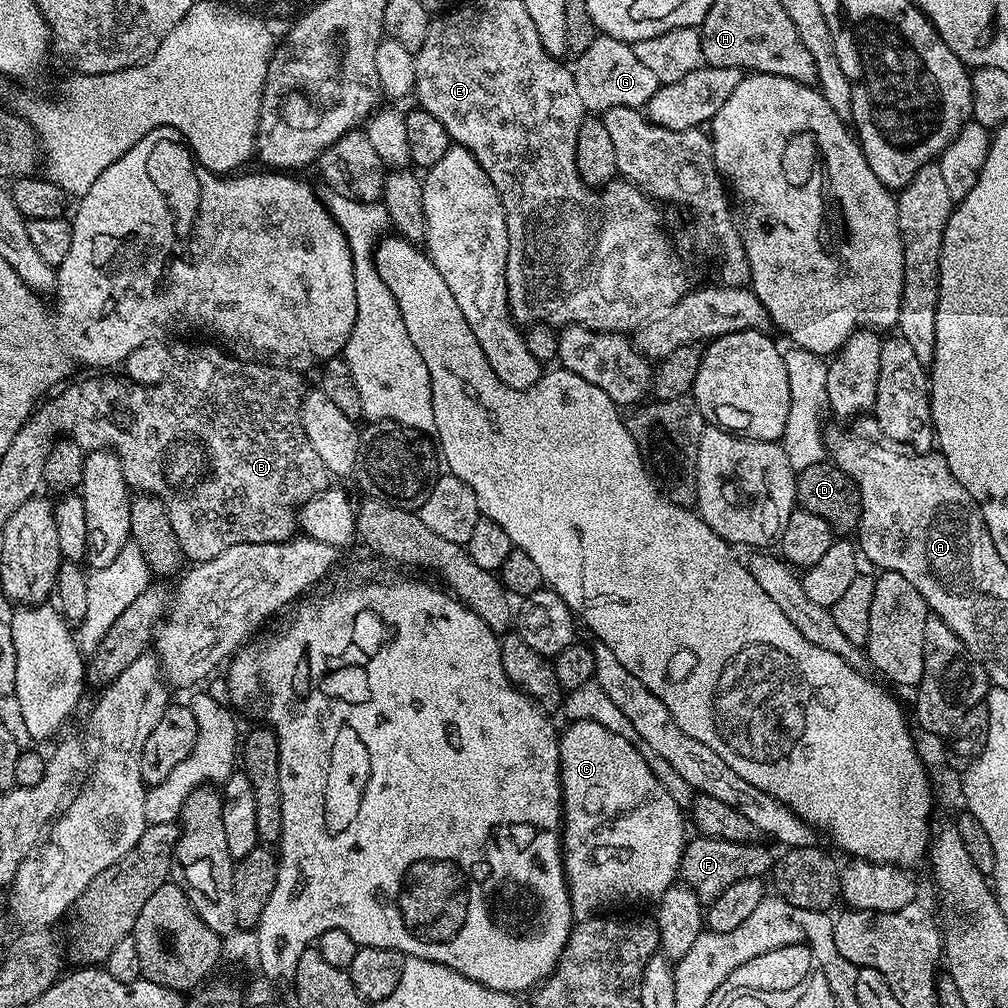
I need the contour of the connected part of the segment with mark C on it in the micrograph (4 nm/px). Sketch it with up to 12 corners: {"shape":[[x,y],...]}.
{"shape":[[560,738],[562,851],[577,921],[659,901],[681,801],[633,741]]}

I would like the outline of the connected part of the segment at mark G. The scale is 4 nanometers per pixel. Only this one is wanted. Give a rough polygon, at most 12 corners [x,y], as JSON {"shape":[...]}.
{"shape":[[597,35],[571,70],[582,106],[643,109],[661,85],[629,41]]}

